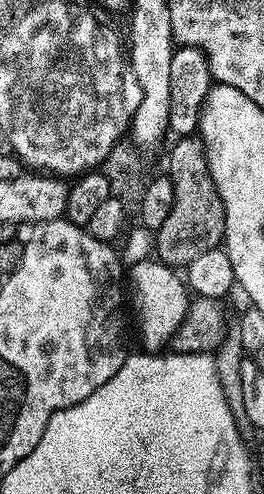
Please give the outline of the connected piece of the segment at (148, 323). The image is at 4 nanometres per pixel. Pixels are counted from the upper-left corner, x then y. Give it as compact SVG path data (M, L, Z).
M157 259L138 262L128 269L128 289L129 292L130 289L134 292L132 313L133 316L134 313L138 316L138 333L142 336L143 347L146 348L143 350L150 355L169 346L192 300L185 280L174 273L177 272L171 266Z

